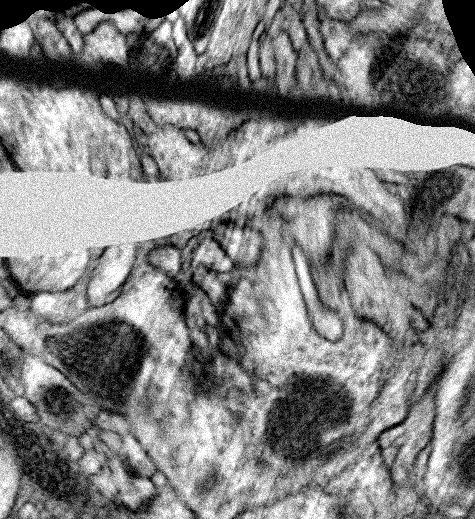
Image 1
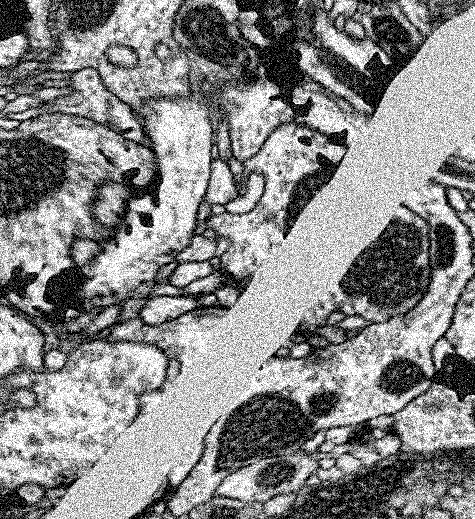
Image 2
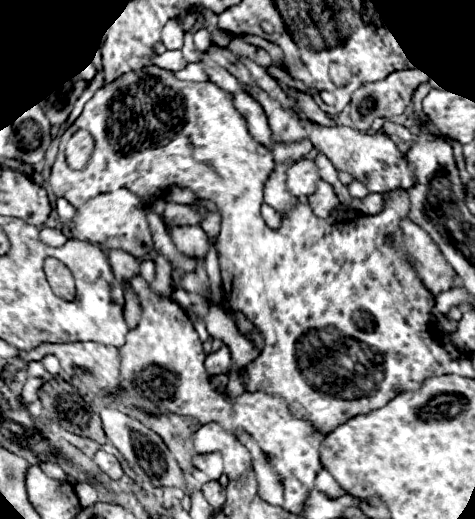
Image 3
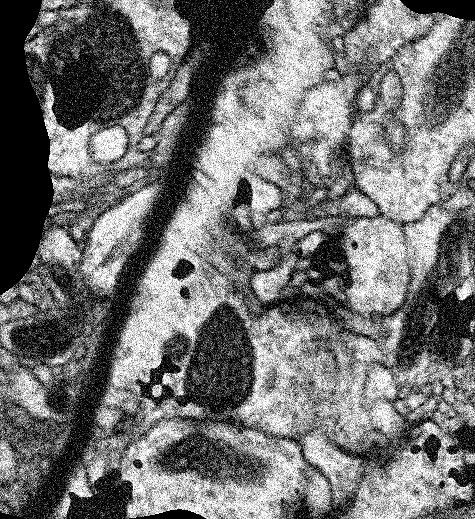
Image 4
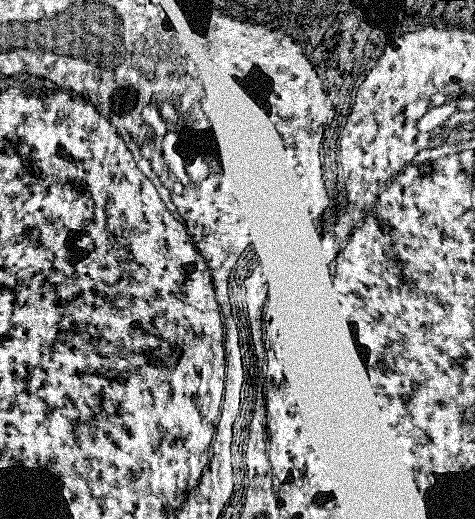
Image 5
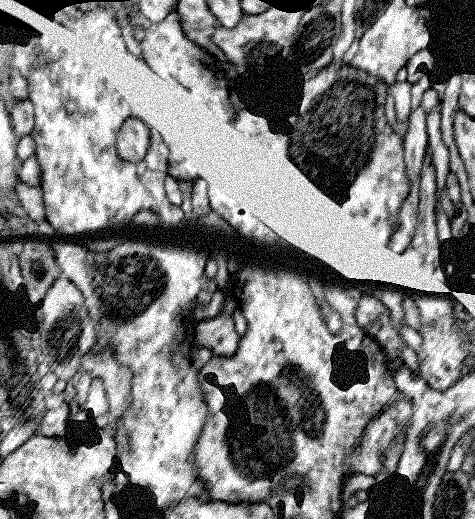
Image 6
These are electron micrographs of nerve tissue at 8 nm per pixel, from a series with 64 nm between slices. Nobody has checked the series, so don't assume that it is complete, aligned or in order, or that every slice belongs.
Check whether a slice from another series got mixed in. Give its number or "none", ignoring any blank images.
5

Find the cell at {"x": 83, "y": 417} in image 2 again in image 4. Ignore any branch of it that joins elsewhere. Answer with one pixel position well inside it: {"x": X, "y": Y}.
{"x": 459, "y": 84}

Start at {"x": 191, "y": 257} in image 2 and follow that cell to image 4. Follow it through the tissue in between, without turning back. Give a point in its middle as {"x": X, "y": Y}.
{"x": 275, "y": 172}

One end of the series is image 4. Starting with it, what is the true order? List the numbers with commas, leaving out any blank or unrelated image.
4, 3, 6, 1, 2

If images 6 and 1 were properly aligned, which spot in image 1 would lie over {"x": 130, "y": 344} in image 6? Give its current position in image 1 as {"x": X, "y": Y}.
{"x": 142, "y": 400}

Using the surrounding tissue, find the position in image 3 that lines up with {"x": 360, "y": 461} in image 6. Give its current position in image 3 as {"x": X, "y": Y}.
{"x": 424, "y": 298}

